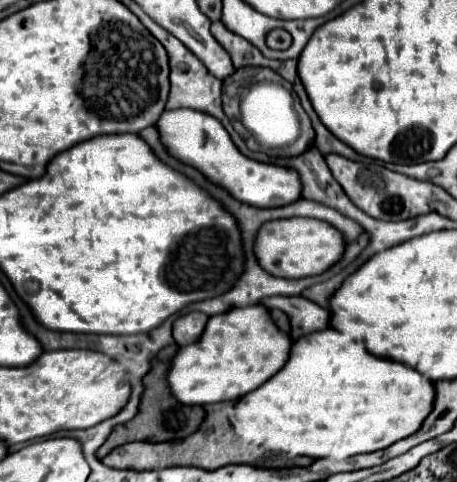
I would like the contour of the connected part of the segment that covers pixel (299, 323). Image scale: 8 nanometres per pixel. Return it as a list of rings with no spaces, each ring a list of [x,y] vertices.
[[[268,297],[262,301],[266,307],[278,307],[284,313],[288,313],[290,317],[290,325],[292,325],[292,339],[298,339],[302,335],[314,333],[314,331],[322,331],[326,329],[330,323],[330,313],[304,299],[304,297]]]

